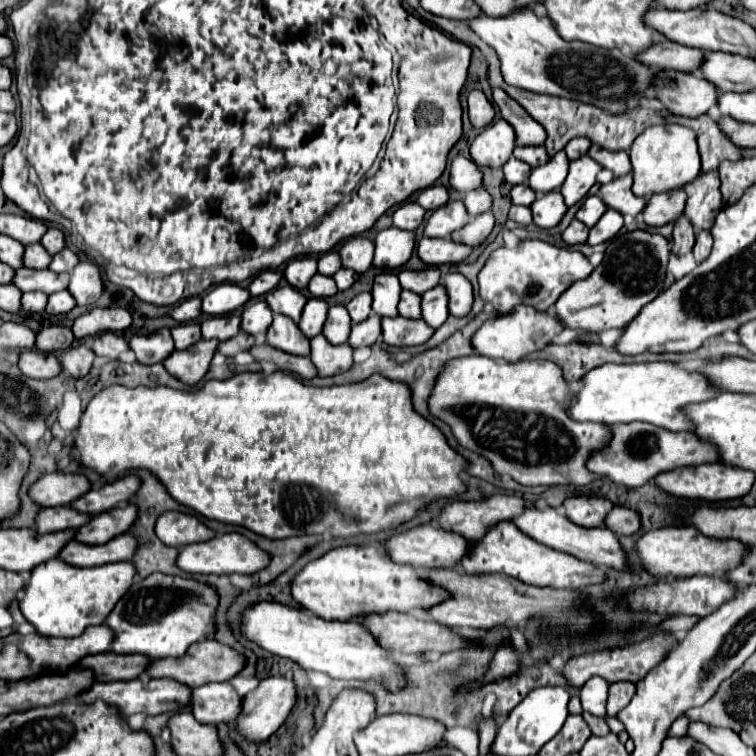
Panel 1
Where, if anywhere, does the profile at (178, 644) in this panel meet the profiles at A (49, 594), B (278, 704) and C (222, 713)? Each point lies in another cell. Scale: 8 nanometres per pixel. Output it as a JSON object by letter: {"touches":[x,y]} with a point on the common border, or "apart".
{"A":{"touches":[116,602]},"B":"apart","C":"apart"}

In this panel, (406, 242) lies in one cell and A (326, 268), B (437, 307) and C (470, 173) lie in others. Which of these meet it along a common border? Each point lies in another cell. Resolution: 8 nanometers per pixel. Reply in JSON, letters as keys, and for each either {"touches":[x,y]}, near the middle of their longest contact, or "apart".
{"A":"apart","B":"apart","C":"apart"}

